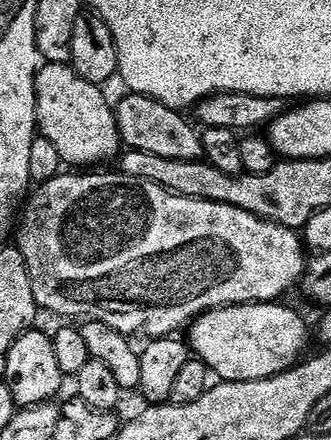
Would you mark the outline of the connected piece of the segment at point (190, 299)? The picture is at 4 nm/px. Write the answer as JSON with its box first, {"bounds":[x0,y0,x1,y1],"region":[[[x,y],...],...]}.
{"bounds":[18,170,306,338],"region":[[[104,170],[89,171],[92,172],[89,176],[55,176],[50,182],[39,185],[35,189],[36,193],[33,191],[23,205],[22,215],[19,217],[21,220],[18,247],[26,262],[26,270],[30,274],[30,286],[34,290],[37,309],[44,311],[45,308],[56,316],[77,316],[77,321],[80,322],[97,320],[129,338],[135,337],[135,332],[141,332],[144,338],[159,338],[179,333],[179,328],[187,329],[203,312],[215,308],[226,308],[230,304],[266,304],[279,301],[283,297],[280,295],[295,280],[297,283],[303,277],[306,271],[306,256],[300,253],[302,240],[293,229],[284,228],[280,224],[274,224],[270,220],[264,220],[229,204],[176,196],[154,182],[126,176],[119,170],[100,171]]]}

